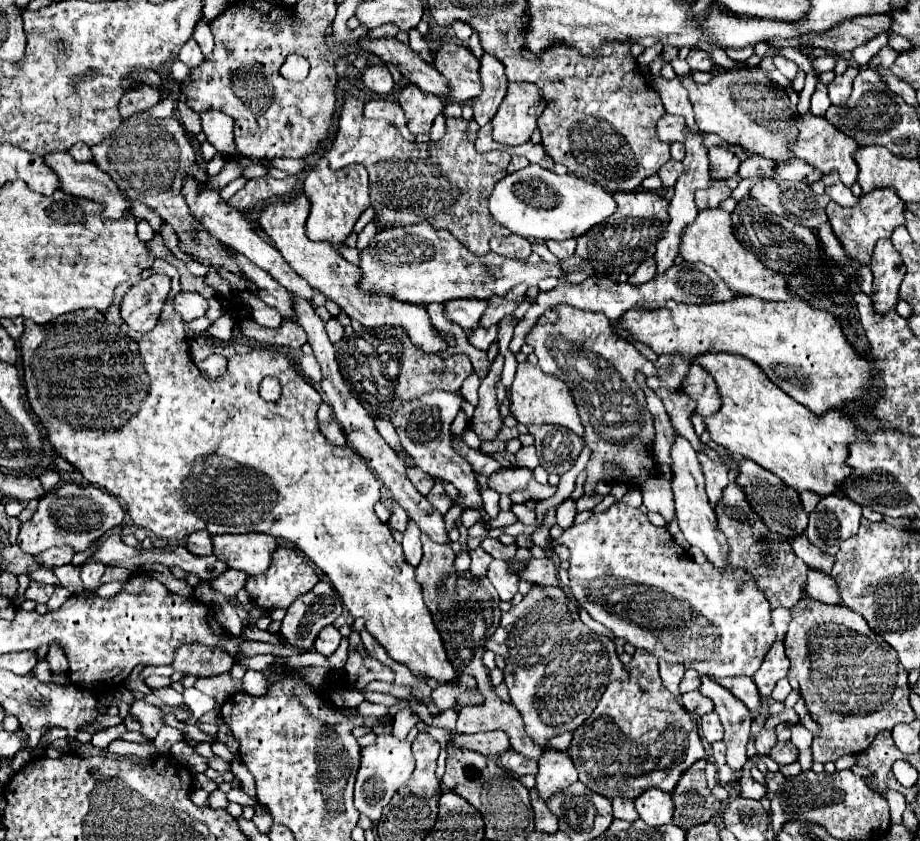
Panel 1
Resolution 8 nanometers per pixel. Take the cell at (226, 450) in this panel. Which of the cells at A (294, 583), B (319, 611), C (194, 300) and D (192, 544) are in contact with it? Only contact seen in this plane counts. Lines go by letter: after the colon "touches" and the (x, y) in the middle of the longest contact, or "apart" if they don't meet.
A: touches (308, 557)
B: touches (336, 591)
C: touches (175, 309)
D: touches (197, 530)

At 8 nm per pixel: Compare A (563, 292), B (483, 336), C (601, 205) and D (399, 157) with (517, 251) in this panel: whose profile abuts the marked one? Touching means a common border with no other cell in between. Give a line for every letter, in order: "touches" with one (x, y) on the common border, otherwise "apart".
A: apart
B: apart
C: touches (519, 235)
D: touches (496, 236)

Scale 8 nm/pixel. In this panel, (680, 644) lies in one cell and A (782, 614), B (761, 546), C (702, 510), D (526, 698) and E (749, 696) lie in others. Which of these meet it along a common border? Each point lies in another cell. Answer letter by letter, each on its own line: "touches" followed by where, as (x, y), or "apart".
A: touches (773, 624)
B: touches (748, 571)
C: touches (716, 566)
D: touches (574, 597)
E: touches (732, 676)

